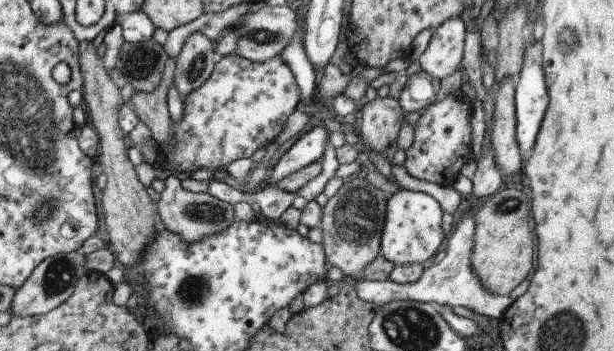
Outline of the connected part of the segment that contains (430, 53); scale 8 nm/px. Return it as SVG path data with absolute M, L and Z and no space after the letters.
M452 17L432 31L427 48L418 57L421 71L440 81L460 68L467 32L460 17Z

